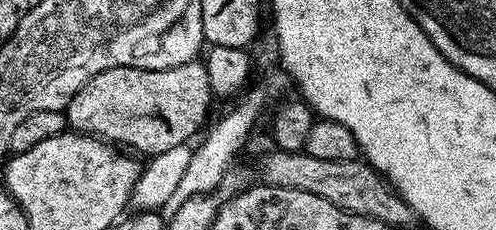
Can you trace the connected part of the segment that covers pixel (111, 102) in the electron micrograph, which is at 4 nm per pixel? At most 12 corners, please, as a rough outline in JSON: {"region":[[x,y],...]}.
{"region":[[205,63],[104,70],[73,131],[151,158],[190,144],[215,100]]}

